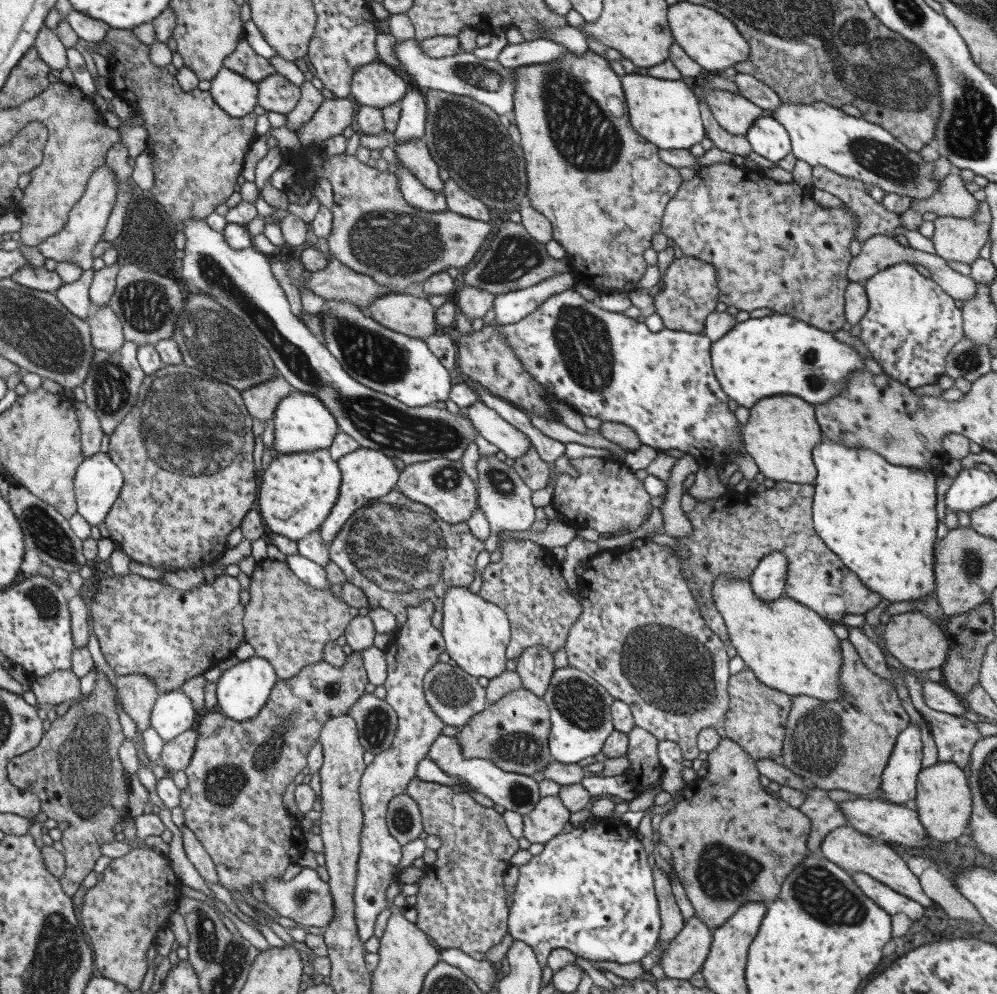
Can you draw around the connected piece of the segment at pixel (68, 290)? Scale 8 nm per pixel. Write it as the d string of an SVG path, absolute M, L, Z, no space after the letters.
M90 269L82 271L80 278L74 282L63 284L56 292L57 299L72 313L74 316L85 320L88 316L88 310L92 306L89 299L89 288L93 281L96 270Z

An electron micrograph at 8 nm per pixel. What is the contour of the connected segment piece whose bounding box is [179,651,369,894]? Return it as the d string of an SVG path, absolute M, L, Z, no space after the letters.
M352 652L346 656L346 663L342 667L334 667L324 660L320 663L308 665L298 672L298 675L292 678L278 679L277 683L272 687L269 699L266 704L260 709L260 712L254 718L244 722L234 722L229 719L224 713L218 710L204 711L201 713L198 721L197 732L199 733L198 740L195 744L195 749L190 761L190 764L184 769L188 779L188 785L180 791L180 808L184 810L185 826L188 827L196 838L202 843L205 851L214 861L216 868L216 876L219 878L219 884L230 890L238 890L241 892L249 886L247 890L251 890L252 882L257 882L260 888L266 879L281 879L284 876L286 869L290 864L297 863L297 860L304 854L306 847L306 839L302 831L301 823L296 821L295 817L284 807L284 791L286 786L294 781L294 777L300 774L307 767L308 753L314 744L318 743L320 731L330 718L346 715L352 708L352 705L365 693L366 683L369 682L366 670L363 664L363 656L361 652Z

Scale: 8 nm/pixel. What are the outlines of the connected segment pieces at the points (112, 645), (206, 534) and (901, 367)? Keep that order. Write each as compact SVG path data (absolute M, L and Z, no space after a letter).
M130 572L123 577L114 574L100 580L97 594L86 606L92 616L100 650L114 673L118 676L146 675L156 683L160 694L180 689L188 679L204 675L221 661L235 655L240 643L245 641L245 607L240 592L239 580L228 574L216 577L210 585L205 581L196 589L184 591Z
M184 363L164 365L154 374L146 374L142 382L138 402L132 410L124 417L124 420L110 434L109 457L116 463L123 474L124 485L121 488L117 501L112 505L110 512L106 515L105 523L117 548L123 550L131 560L148 564L148 566L160 566L166 571L188 570L201 567L204 564L210 565L217 562L227 550L228 535L241 525L242 519L256 505L259 491L259 476L255 473L254 459L254 433L252 433L252 417L244 406L241 392L228 384L209 378L197 369L188 368Z
M898 263L879 270L863 282L863 287L869 298L869 307L858 322L862 327L859 337L883 368L883 372L910 389L938 383L940 376L944 375L948 351L964 335L963 312L956 307L954 298L910 263Z

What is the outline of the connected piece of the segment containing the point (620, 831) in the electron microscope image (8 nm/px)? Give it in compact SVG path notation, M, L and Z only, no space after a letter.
M624 822L620 824L596 824L596 828L590 828L590 830L580 830L580 826L578 826L578 832L572 830L560 833L553 842L543 845L542 852L533 856L528 864L520 866L518 883L516 883L516 889L514 895L512 895L514 903L509 909L508 931L513 936L514 941L521 940L533 948L542 968L546 966L547 958L555 948L567 948L575 956L581 956L590 961L610 960L610 962L618 962L618 964L639 962L639 960L648 956L657 945L661 929L659 902L655 893L654 877L652 868L650 868L650 862L648 862L648 855L641 841L637 839L634 830L628 830L628 826Z

